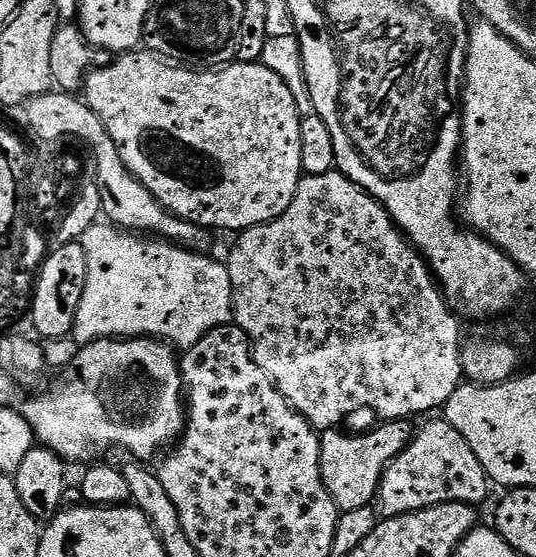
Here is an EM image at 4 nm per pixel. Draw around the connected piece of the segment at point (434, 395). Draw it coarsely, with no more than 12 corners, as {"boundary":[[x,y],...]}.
{"boundary":[[341,172],[227,264],[253,358],[312,423],[444,410],[461,325]]}

